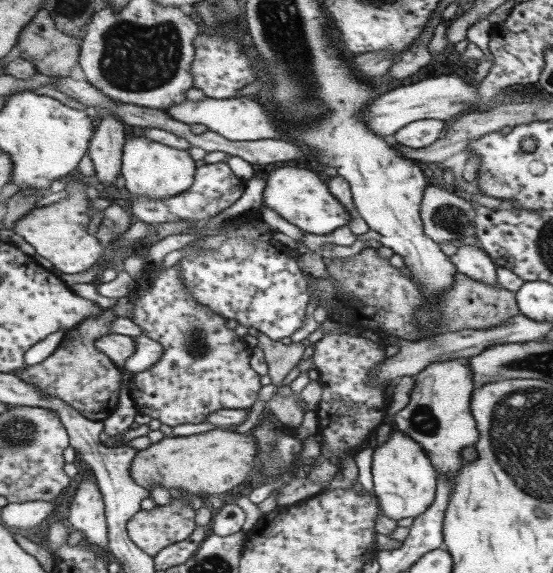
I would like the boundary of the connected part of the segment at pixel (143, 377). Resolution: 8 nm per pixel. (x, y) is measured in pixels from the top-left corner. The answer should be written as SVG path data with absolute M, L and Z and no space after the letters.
M161 263L147 270L149 274L155 271L157 278L146 291L134 289L133 292L139 298L134 302L131 320L143 328L143 335L159 342L164 348L164 355L156 365L147 371L134 373L130 380L130 394L138 413L159 419L173 428L185 423L203 423L205 417L215 411L251 408L262 385L260 375L250 367L250 347L235 330L226 326L225 317L209 311L190 297L180 283L181 266L178 263L167 268L163 268Z

